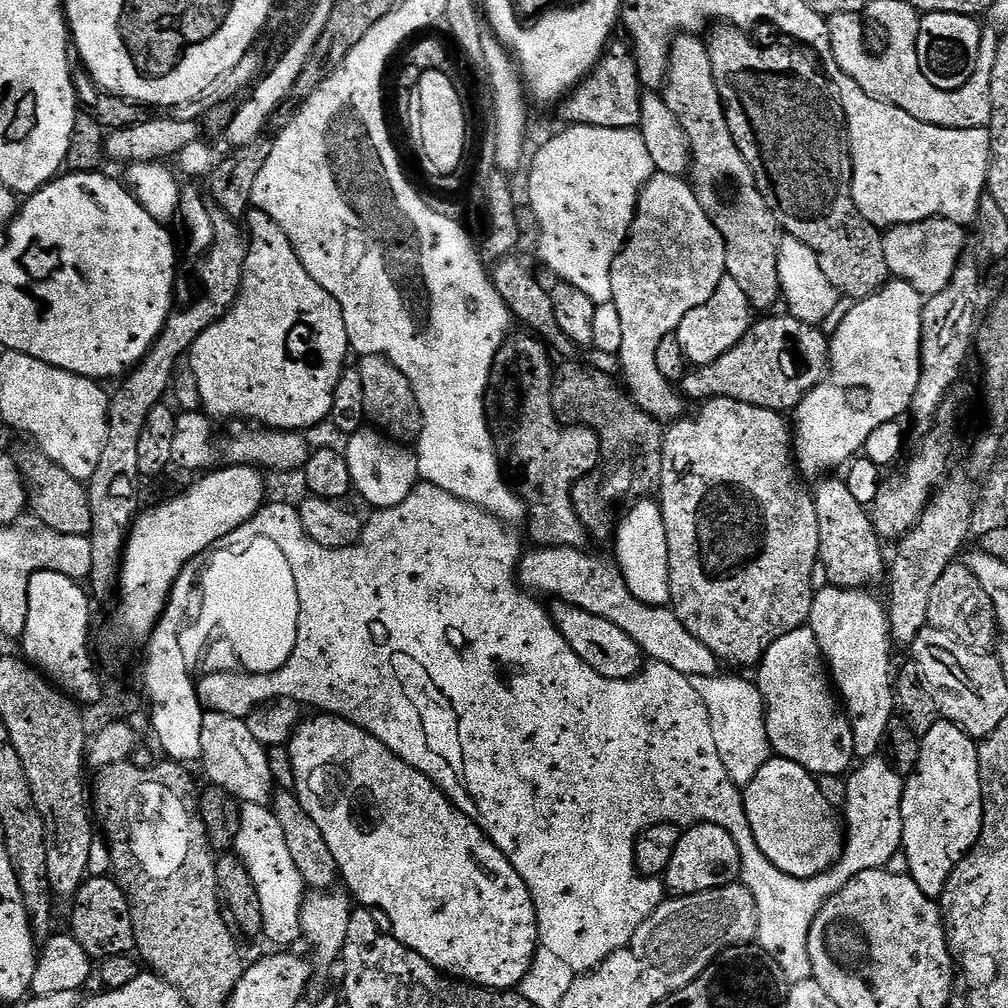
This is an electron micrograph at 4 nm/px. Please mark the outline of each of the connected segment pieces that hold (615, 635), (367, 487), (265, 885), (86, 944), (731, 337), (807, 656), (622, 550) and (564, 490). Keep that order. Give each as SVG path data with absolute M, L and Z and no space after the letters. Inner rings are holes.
M553 603L550 608L550 615L556 628L566 638L570 650L594 670L607 680L631 680L637 676L642 667L642 653L638 642L626 634L626 630L618 630L614 622L606 622L606 618L598 618L598 614L584 612L580 608L575 608L573 604Z
M365 426L347 437L348 448L343 449L350 466L350 478L355 495L360 495L373 509L393 508L402 503L420 480L416 453L411 447L384 435L372 426Z
M244 804L240 810L238 838L234 845L235 855L240 857L246 870L250 870L250 878L254 878L254 886L258 890L258 902L262 910L264 923L263 939L268 939L272 946L292 946L301 939L300 907L304 904L306 885L302 874L298 874L298 866L294 866L294 858L290 858L290 850L286 850L286 838L282 835L282 826L272 813L271 807L263 804Z
M89 875L76 895L71 897L70 904L72 904L70 934L93 961L101 962L114 958L115 955L129 955L136 952L132 903L128 901L128 895L120 889L111 875Z
M725 274L722 282L718 282L718 288L714 290L714 294L710 294L710 302L702 302L702 306L690 310L690 314L682 318L674 334L682 346L689 365L699 366L722 358L726 350L730 350L747 334L753 320L754 309L749 304L746 293L738 287L738 282L734 282L734 278Z
M811 626L782 634L782 638L766 650L755 672L754 681L764 699L764 722L771 751L777 757L798 762L798 766L817 777L843 777L853 767L852 760L856 756L852 724L838 703Z
M644 498L628 513L623 513L614 533L616 544L615 563L624 575L630 594L647 604L667 605L672 599L670 578L668 577L668 547L666 546L666 526L660 513L659 503L655 499Z
M509 335L500 345L494 358L492 377L488 380L488 393L484 395L484 409L488 415L488 429L496 443L496 454L505 465L516 471L520 479L518 495L526 505L526 525L533 545L542 548L579 548L589 543L590 537L578 522L578 514L572 505L572 488L586 474L595 472L600 466L600 443L594 430L579 426L565 426L557 420L552 409L553 357L544 340L535 335Z

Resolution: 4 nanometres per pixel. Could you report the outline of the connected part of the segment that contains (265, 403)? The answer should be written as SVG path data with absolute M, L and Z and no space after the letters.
M258 207L248 212L246 222L244 273L238 298L221 320L192 343L190 363L194 378L198 378L200 406L213 421L253 420L253 425L268 430L304 432L332 415L334 386L350 357L346 322L335 298L310 278L284 231Z

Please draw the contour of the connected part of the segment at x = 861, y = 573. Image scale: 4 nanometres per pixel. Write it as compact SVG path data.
M824 478L819 481L819 483L821 484L818 485L817 488L814 488L814 495L812 498L812 501L814 502L814 506L816 507L816 513L818 514L818 538L820 539L819 563L820 563L822 572L825 572L828 578L827 583L831 587L848 588L848 589L854 589L854 588L867 589L868 587L872 586L870 584L878 581L880 578L882 580L885 577L885 574L886 574L886 556L884 560L885 545L882 543L880 535L872 531L872 518L871 518L871 515L869 515L869 513L866 511L865 505L860 504L858 501L854 499L854 497L852 497L848 487L844 485L843 479L840 479L840 478L837 478L837 480L828 480L828 479L832 479L832 478Z

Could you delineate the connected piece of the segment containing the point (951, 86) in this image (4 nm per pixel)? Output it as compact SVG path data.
M930 12L927 13L923 19L921 19L920 33L918 34L918 38L914 41L914 51L916 53L916 57L920 59L920 68L924 72L924 79L929 89L935 90L937 92L953 92L962 86L966 86L970 82L970 78L973 76L973 74L975 74L976 67L980 61L980 42L982 39L982 28L981 25L978 26L976 23L977 21L971 16L963 16L962 14L950 14L949 12Z

